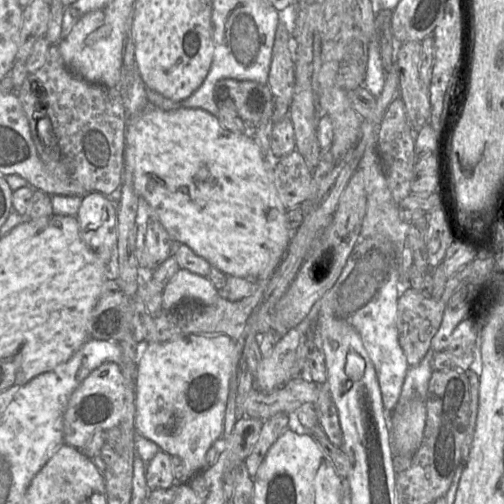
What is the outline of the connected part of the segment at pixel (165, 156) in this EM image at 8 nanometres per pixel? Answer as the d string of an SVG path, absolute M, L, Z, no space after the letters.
M146 108L137 117L128 118L125 132L125 163L133 171L134 188L150 208L150 216L155 216L168 234L177 242L189 246L196 254L205 258L211 266L227 276L244 279L269 278L282 261L291 241L293 232L287 226L287 210L283 206L273 179L275 160L265 156L250 132L235 133L224 128L217 117L201 108L179 108L164 111L159 108Z

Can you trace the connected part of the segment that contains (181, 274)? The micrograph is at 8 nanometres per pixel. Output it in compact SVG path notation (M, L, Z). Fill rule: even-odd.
M180 268L162 291L162 310L173 310L185 302L210 305L219 297L208 277Z

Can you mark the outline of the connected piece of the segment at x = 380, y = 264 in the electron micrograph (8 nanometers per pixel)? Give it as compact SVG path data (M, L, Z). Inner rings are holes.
M381 235L360 238L334 285L312 306L306 317L298 324L300 335L296 350L300 378L312 381L309 365L312 351L322 349L322 325L324 320L344 320L361 336L371 358L385 410L391 413L396 407L406 374L410 368L400 345L397 328L400 287L400 255L398 248Z

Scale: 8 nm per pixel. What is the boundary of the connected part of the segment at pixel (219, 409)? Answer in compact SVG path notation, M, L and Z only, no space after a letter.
M224 333L217 334L190 334L180 335L166 342L157 342L146 344L141 341L137 344L137 366L135 375L135 427L139 434L156 443L160 450L169 455L179 456L184 463L184 471L178 483L188 482L191 478L203 471L207 465L205 456L213 443L221 438L224 423L224 415L227 406L229 393L229 383L231 376L239 367L241 360L243 340L232 339Z

